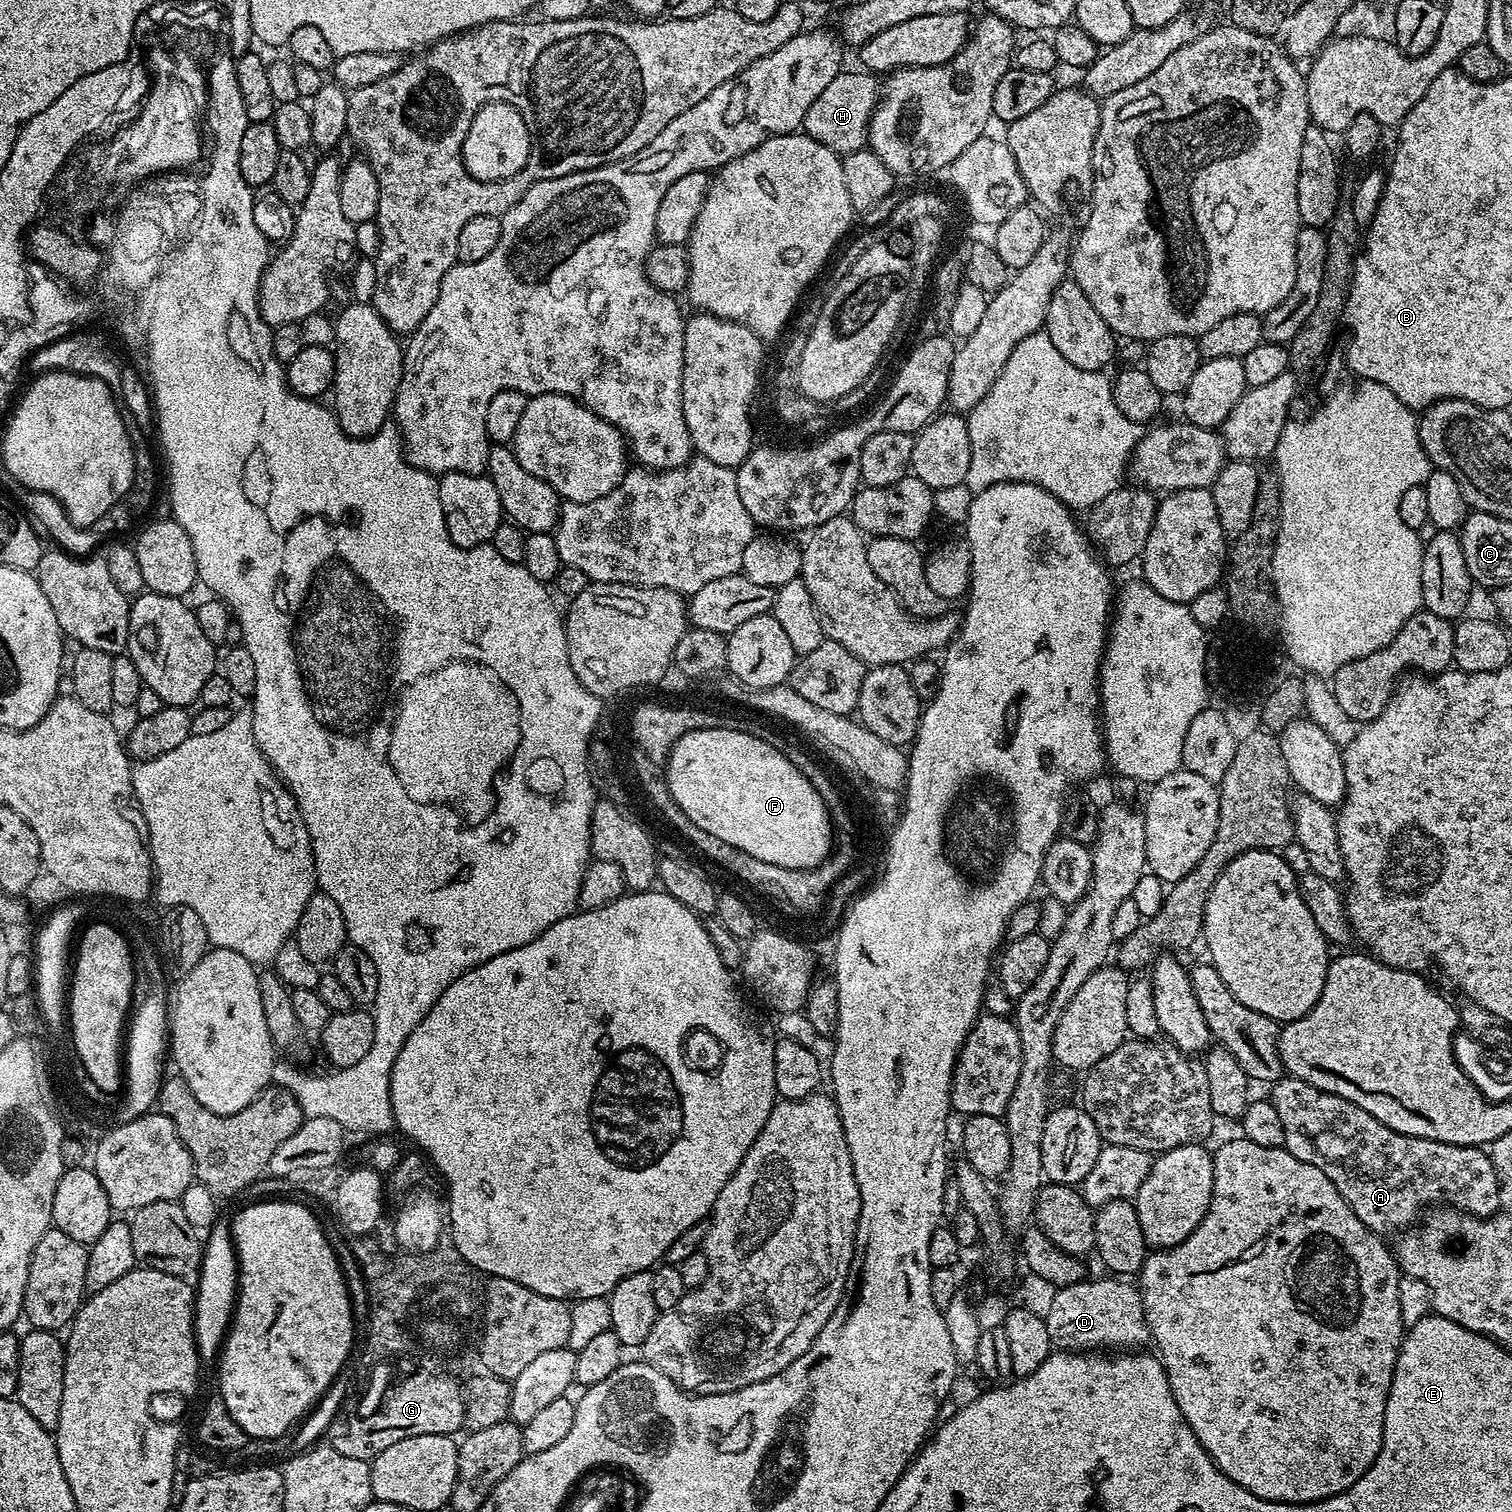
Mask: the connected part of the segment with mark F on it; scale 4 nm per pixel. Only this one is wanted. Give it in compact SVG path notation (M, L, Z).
M727 726L714 729L695 729L692 732L682 734L668 755L666 775L674 802L682 808L683 813L690 818L691 822L702 827L707 833L722 838L722 841L729 843L737 853L745 852L746 855L753 856L756 862L773 864L779 868L819 868L820 863L827 860L833 851L834 825L828 814L828 805L824 803L823 798L818 794L818 790L782 753L775 749L774 745L766 743L762 738L752 736L751 731L739 732L734 726Z

